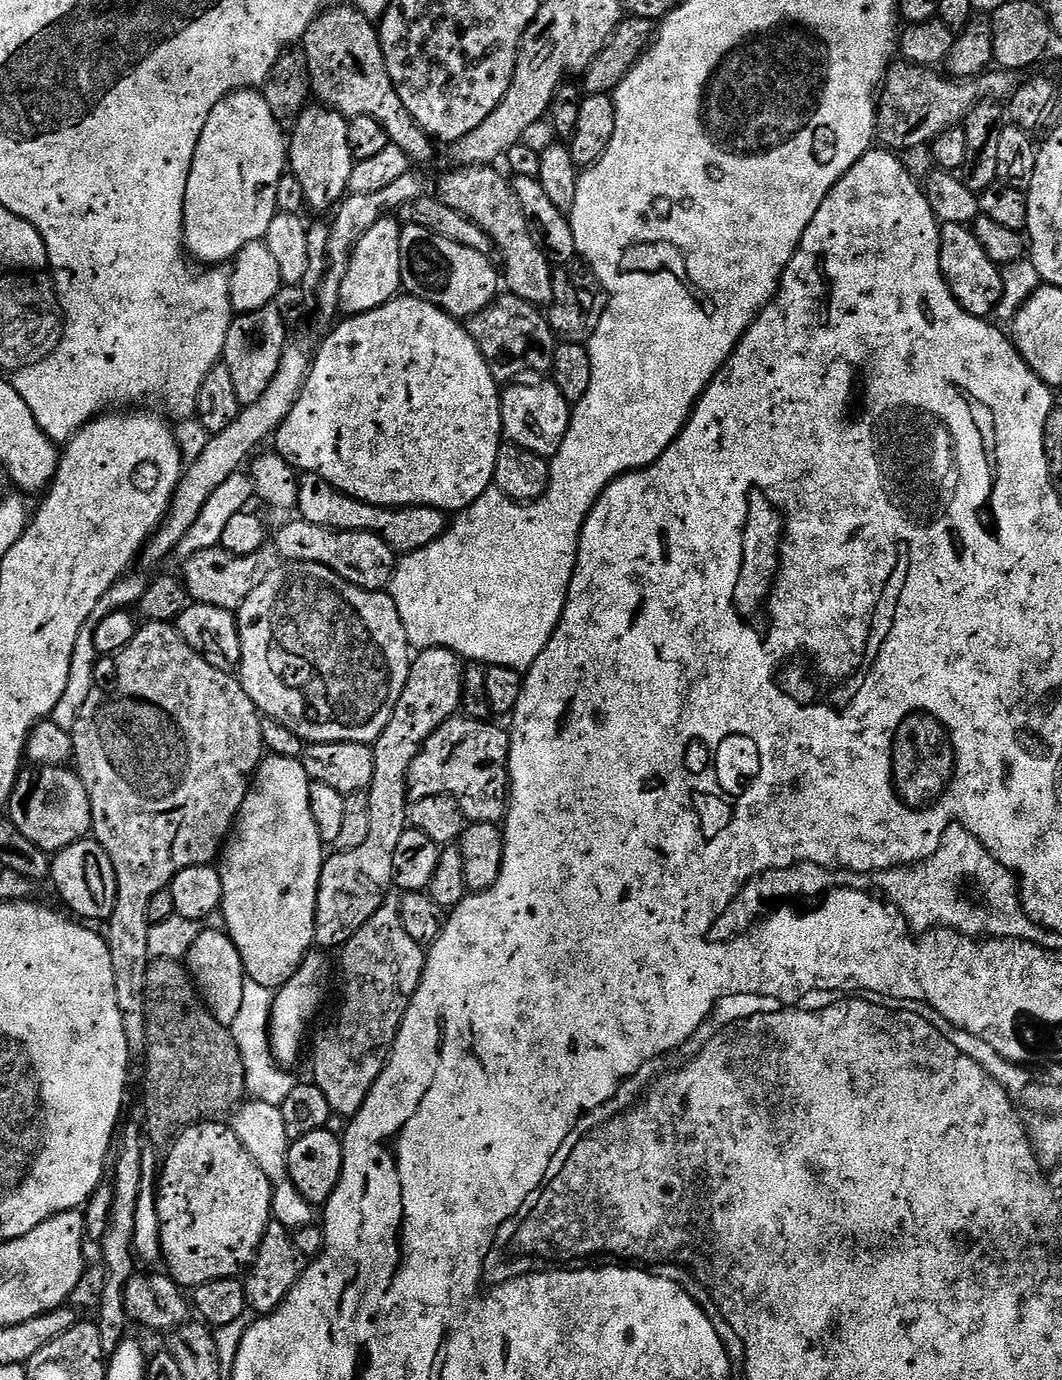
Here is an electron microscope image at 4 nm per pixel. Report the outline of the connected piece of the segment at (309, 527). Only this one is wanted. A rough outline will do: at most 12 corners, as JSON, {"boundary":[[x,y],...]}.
{"boundary":[[293,518],[275,535],[284,562],[314,562],[385,591],[398,554],[373,532]]}

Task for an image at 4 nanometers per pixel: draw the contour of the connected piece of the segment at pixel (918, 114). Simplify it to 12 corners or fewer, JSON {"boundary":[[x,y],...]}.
{"boundary":[[893,63],[876,140],[904,154],[963,125],[984,99],[1007,101],[1018,76],[971,80]]}

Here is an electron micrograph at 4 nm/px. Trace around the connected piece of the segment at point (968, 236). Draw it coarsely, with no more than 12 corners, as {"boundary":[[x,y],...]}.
{"boundary":[[940,224],[940,269],[954,298],[988,318],[996,264],[967,224]]}

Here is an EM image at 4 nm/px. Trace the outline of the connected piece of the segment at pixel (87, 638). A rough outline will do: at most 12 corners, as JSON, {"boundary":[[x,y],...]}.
{"boundary":[[121,576],[74,642],[70,678],[50,717],[72,731],[97,687],[94,642],[110,614],[135,609],[149,577]]}

